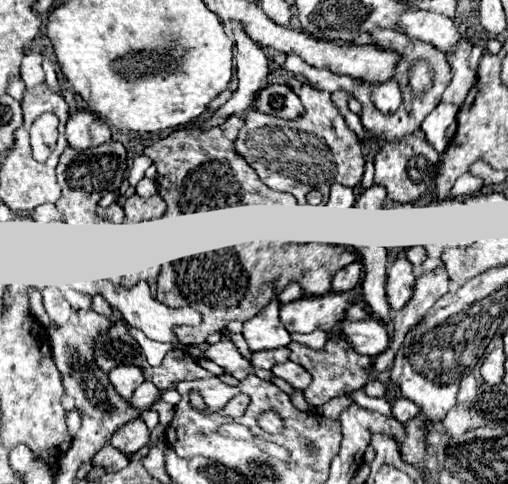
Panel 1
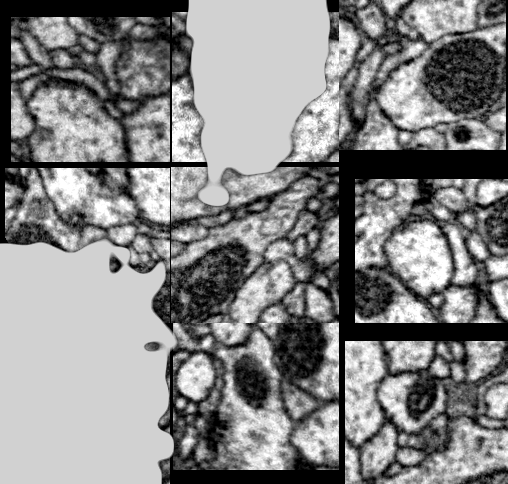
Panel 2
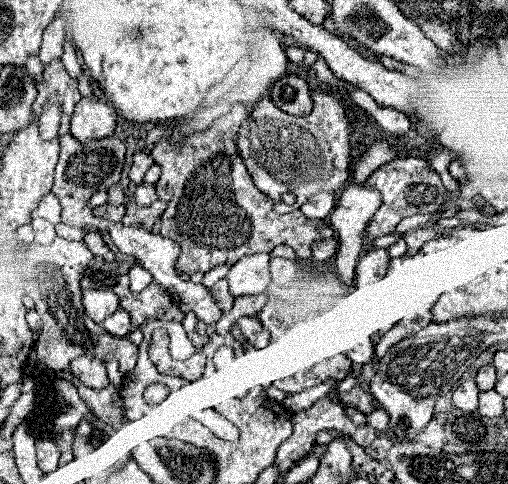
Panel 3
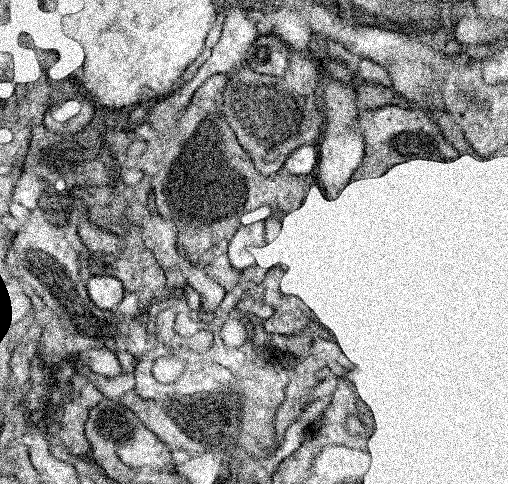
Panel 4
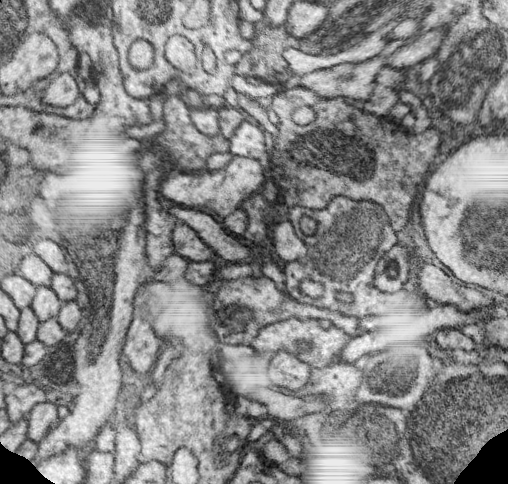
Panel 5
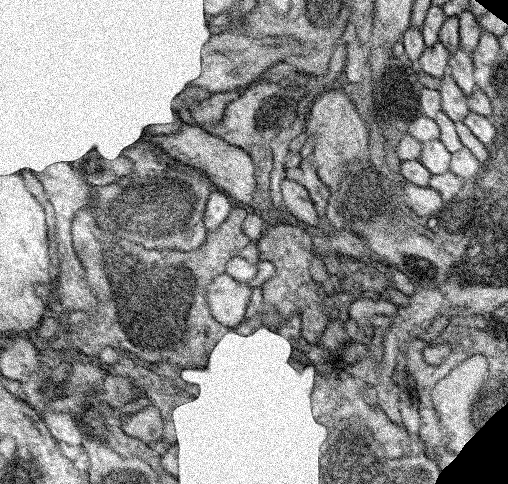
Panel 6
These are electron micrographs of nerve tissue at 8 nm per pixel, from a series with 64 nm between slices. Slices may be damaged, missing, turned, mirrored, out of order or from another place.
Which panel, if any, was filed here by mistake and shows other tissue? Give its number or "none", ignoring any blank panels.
2

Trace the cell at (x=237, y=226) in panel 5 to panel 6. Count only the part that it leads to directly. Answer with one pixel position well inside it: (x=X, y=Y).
(x=254, y=228)

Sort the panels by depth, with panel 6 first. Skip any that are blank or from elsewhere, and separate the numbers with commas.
6, 4, 3, 1, 5

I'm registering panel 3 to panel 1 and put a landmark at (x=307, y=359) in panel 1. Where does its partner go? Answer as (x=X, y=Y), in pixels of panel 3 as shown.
(x=275, y=314)

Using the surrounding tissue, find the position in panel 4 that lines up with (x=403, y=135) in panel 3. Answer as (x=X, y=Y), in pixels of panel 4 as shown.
(x=381, y=84)

